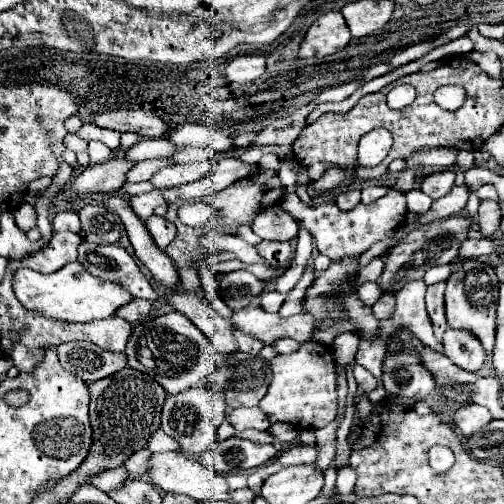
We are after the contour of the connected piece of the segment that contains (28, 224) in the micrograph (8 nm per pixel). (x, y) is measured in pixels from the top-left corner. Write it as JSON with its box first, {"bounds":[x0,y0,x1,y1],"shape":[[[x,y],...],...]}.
{"bounds":[14,202,36,232],"shape":[[[22,202],[14,216],[16,216],[16,226],[22,232],[28,232],[28,230],[32,230],[36,226],[36,212],[34,212],[34,208],[28,202]]]}

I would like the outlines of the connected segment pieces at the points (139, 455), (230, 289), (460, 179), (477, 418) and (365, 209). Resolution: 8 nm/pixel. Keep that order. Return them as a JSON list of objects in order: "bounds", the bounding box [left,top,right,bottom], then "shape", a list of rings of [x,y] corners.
[{"bounds":[124,450,150,474],"shape":[[[146,450],[134,452],[132,456],[128,456],[128,460],[124,460],[124,468],[130,474],[146,474],[148,472],[148,458],[150,458],[150,454]]]},{"bounds":[220,270,266,310],"shape":[[[244,270],[224,274],[220,280],[220,296],[232,310],[246,308],[264,290],[266,290],[266,284],[258,280],[254,274]]]},{"bounds":[455,150,474,186],"shape":[[[460,150],[457,153],[456,164],[458,166],[458,170],[456,172],[455,185],[462,186],[464,185],[464,175],[467,170],[472,168],[474,163],[473,152],[464,152],[464,150]]]},{"bounds":[452,404,492,436],"shape":[[[466,404],[466,406],[462,406],[460,410],[454,412],[452,418],[454,418],[454,424],[460,428],[460,432],[464,436],[476,434],[480,428],[484,428],[492,420],[488,408],[478,406],[478,404]]]},{"bounds":[280,188,406,260],"shape":[[[388,188],[388,194],[370,202],[370,204],[358,204],[356,208],[342,212],[338,210],[338,206],[334,202],[322,202],[318,206],[306,206],[300,202],[300,198],[296,194],[286,194],[282,198],[280,204],[294,220],[298,220],[298,224],[302,228],[306,228],[320,254],[326,254],[330,260],[340,260],[344,256],[358,256],[362,252],[366,252],[374,242],[382,240],[392,228],[400,226],[404,222],[404,214],[406,214],[406,200],[404,200],[404,192],[396,190],[396,188]]]}]

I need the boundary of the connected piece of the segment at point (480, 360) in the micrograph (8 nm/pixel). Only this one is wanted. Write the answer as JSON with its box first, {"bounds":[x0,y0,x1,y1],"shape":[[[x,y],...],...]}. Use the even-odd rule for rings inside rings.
{"bounds":[444,330,486,372],"shape":[[[452,330],[444,332],[444,356],[448,356],[458,368],[466,372],[478,372],[486,360],[482,344],[466,330]]]}

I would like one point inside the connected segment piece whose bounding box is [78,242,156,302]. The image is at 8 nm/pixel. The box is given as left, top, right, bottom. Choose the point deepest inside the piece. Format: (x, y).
(111, 262)

